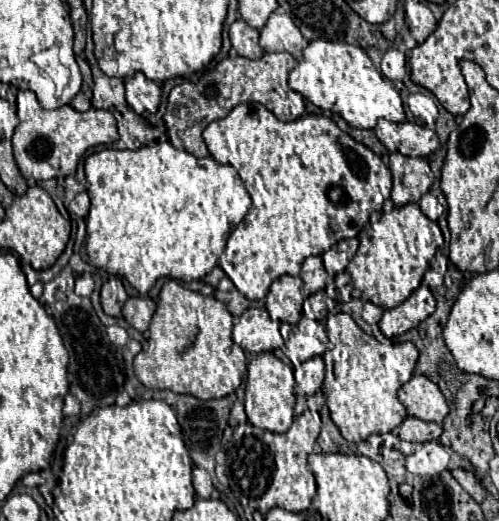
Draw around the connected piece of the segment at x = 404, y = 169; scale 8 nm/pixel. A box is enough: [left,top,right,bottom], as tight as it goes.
[390,154,434,206]

